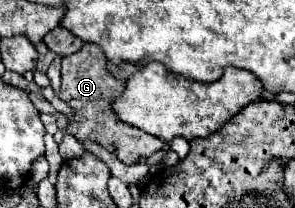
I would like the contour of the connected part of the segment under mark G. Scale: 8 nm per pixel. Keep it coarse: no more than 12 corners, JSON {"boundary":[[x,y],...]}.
{"boundary":[[87,42],[63,58],[59,98],[75,110],[55,134],[95,140],[123,164],[161,150],[159,138],[111,110],[125,82]]}

